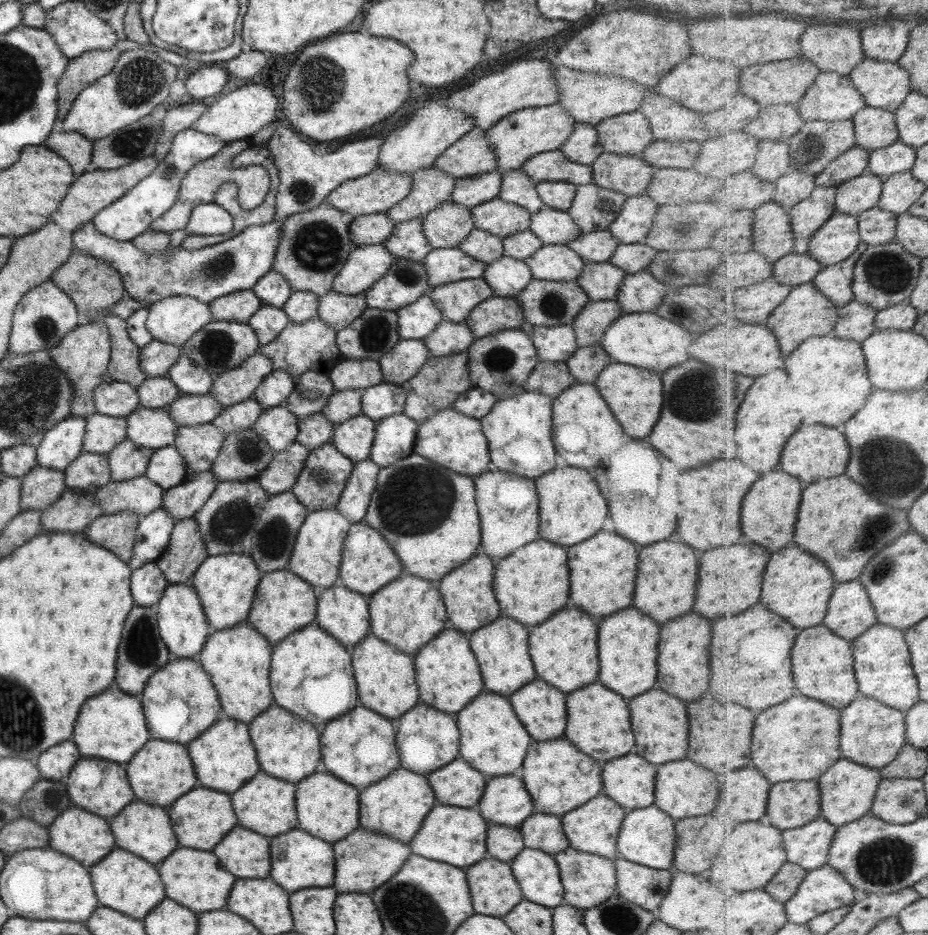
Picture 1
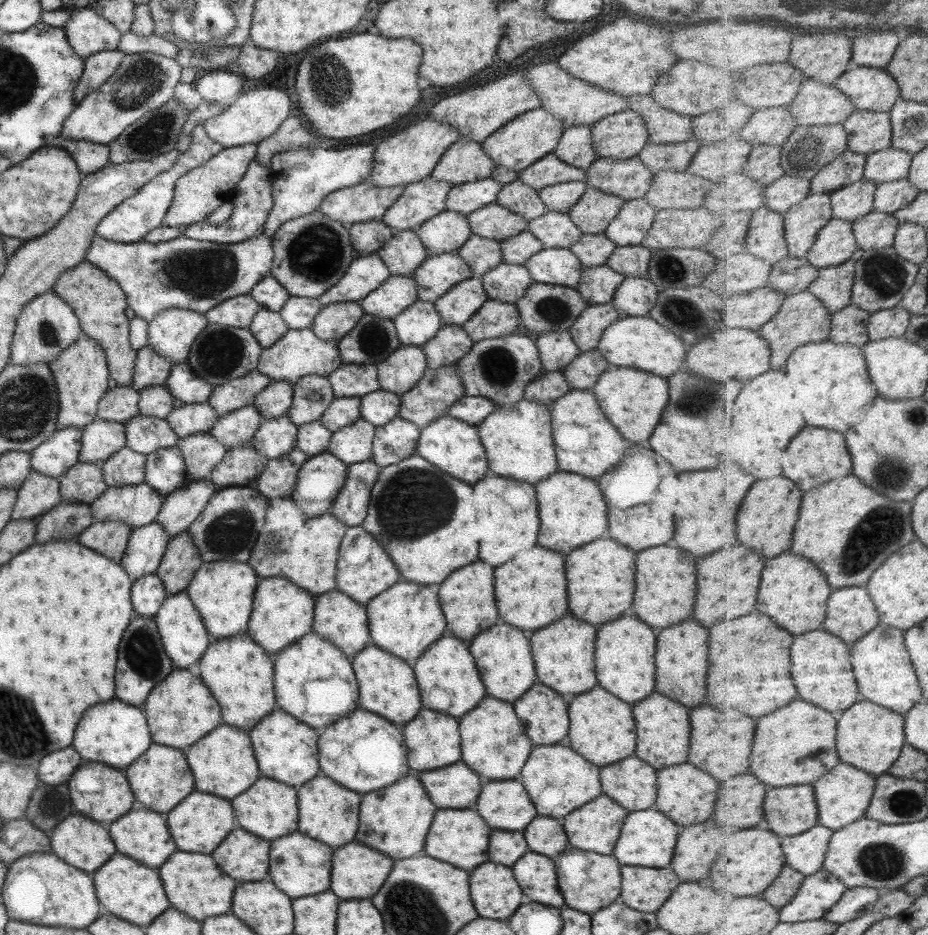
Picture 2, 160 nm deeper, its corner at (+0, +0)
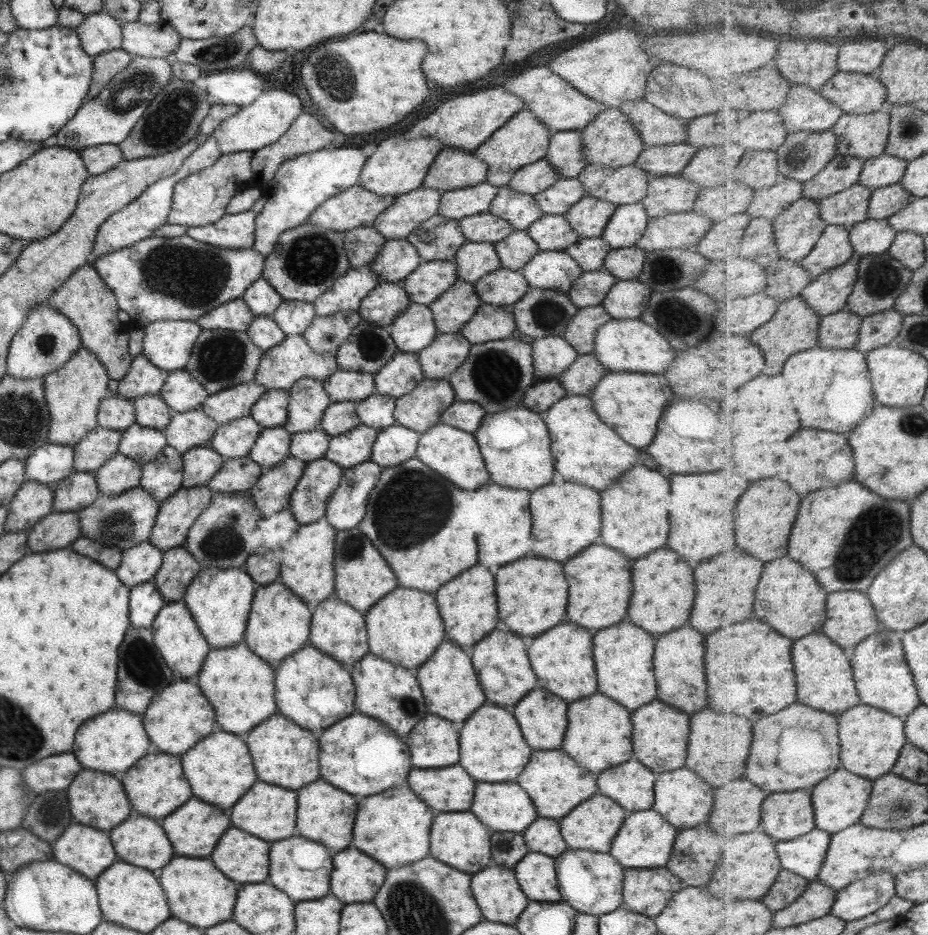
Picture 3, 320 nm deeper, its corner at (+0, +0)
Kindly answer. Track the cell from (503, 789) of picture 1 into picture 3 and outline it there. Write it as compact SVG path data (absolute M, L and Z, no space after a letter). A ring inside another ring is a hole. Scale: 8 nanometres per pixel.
M477 782L469 812L493 832L524 831L535 820L531 799L517 784Z

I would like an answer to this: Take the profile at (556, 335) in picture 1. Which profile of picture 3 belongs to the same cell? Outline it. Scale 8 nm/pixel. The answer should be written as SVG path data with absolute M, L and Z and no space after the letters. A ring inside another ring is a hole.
M563 337L533 339L530 347L534 382L556 380L578 357Z

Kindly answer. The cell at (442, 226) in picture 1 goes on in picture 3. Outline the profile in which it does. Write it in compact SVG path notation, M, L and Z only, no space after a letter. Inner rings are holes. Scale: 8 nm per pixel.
M439 215L421 222L404 239L424 262L453 260L456 250L466 241L455 220Z

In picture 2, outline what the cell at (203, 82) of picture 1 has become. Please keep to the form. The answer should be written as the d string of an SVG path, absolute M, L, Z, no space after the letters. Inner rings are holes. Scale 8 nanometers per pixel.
M227 70L209 71L203 78L197 78L193 85L204 100L224 106L232 103L243 93L241 80Z

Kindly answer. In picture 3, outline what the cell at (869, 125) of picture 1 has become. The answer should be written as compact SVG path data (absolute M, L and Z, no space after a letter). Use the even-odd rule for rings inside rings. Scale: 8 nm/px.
M888 108L869 114L843 113L832 128L837 135L838 154L865 161L882 155L889 144L891 122Z

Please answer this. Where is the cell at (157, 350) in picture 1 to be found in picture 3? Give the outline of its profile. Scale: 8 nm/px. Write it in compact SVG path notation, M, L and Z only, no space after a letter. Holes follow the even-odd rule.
M138 354L132 357L127 372L118 381L115 396L133 400L144 395L157 395L167 375Z

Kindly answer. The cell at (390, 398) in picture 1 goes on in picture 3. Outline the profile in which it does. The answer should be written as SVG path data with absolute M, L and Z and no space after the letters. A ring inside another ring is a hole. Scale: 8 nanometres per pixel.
M374 393L369 397L356 402L355 415L362 426L373 429L375 433L395 425L393 410L395 399L389 396Z

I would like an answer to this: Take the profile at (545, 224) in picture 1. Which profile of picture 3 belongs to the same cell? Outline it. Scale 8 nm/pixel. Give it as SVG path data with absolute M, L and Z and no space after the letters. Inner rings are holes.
M542 214L525 230L539 251L562 251L580 238L562 215Z

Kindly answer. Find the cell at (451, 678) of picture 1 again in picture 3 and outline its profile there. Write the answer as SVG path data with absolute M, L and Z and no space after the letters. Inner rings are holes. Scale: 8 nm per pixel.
M447 636L439 643L434 653L417 668L415 677L424 698L426 712L439 718L463 722L469 714L473 714L475 708L479 708L485 702L485 696L471 668L469 656L465 656L459 646L453 644Z

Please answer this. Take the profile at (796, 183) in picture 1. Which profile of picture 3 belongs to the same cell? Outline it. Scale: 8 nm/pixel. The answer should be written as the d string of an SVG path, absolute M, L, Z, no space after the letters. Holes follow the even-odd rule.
M791 178L782 180L771 188L754 192L748 213L752 218L776 219L794 202L803 198L804 183Z

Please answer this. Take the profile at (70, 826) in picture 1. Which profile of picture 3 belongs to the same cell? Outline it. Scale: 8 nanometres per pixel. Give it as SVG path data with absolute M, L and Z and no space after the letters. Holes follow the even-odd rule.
M73 822L51 843L53 860L92 882L117 860L110 838Z

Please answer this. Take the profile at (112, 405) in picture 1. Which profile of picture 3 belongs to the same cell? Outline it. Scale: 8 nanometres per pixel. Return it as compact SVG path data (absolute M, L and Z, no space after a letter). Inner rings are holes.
M108 395L101 399L96 415L97 427L123 431L135 423L135 410L131 399Z

